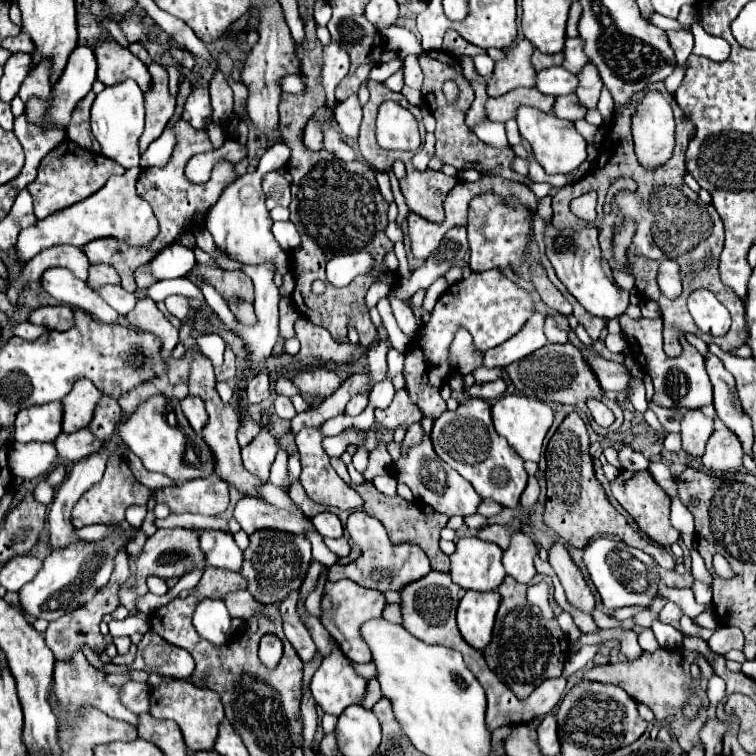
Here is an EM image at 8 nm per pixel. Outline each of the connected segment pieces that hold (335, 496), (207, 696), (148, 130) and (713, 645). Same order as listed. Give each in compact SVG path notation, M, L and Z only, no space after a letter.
M304 427L298 435L296 435L296 445L300 451L300 459L302 459L302 473L300 473L300 483L304 487L304 491L316 503L326 507L339 508L342 510L354 510L363 505L364 501L361 496L348 484L344 483L336 471L330 467L328 455L322 447L322 433L320 427Z
M168 681L152 691L150 715L156 719L172 719L178 723L188 751L210 751L216 741L218 723L224 719L224 707L214 691L196 689L190 681Z
M132 43L128 49L146 65L152 75L152 85L144 94L145 127L139 139L139 149L143 153L152 141L162 135L164 127L172 119L174 107L176 107L176 97L170 95L166 69L152 61L152 57L148 55L144 46L141 43Z
M718 627L714 635L708 639L708 647L720 655L726 655L730 649L742 649L744 647L744 635L736 627Z

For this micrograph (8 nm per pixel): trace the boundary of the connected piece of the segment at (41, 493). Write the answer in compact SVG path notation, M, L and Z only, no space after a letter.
M42 479L42 481L36 485L36 489L34 489L36 501L40 501L40 503L46 505L46 507L52 503L52 495L54 495L54 489L46 483L46 479Z

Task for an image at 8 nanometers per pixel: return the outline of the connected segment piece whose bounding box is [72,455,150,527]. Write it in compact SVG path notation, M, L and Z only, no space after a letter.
M112 455L112 461L108 461L104 477L92 485L74 505L72 509L72 525L74 527L86 527L86 525L94 525L94 523L102 523L102 525L114 525L120 523L124 519L124 511L130 505L136 503L146 503L150 497L150 489L144 487L130 471L128 463L120 457L120 455Z

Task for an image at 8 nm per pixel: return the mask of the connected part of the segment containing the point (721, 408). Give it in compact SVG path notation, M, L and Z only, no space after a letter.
M708 353L706 357L706 369L714 385L714 407L720 421L738 435L744 451L752 455L752 421L748 421L748 415L740 409L740 403L736 401L734 377L724 369L722 361L712 353Z

